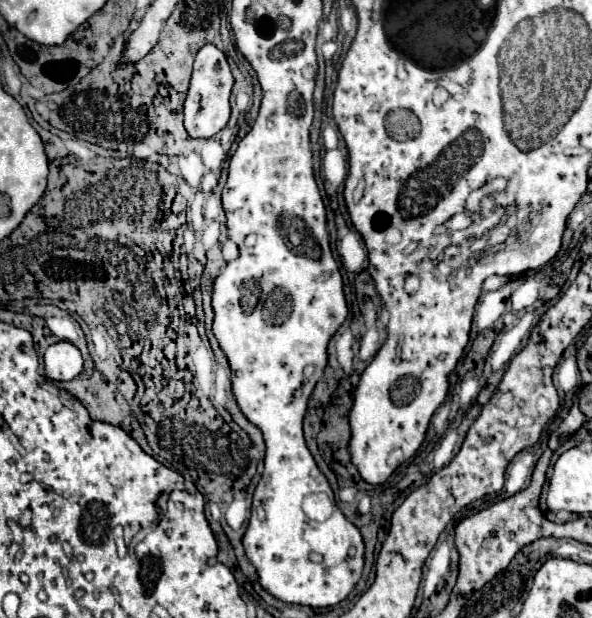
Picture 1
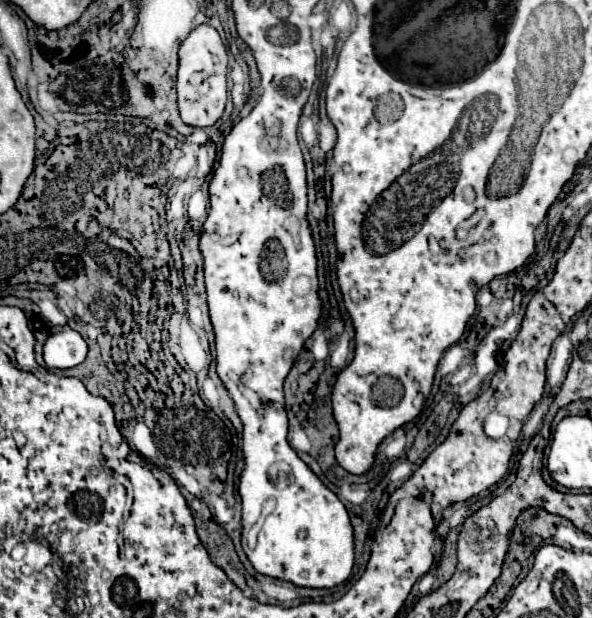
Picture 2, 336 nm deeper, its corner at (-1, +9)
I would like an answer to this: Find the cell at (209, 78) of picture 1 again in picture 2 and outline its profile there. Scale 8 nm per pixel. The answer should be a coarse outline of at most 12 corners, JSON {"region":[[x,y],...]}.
{"region":[[216,28],[180,44],[180,116],[212,126],[226,106],[228,54]]}

